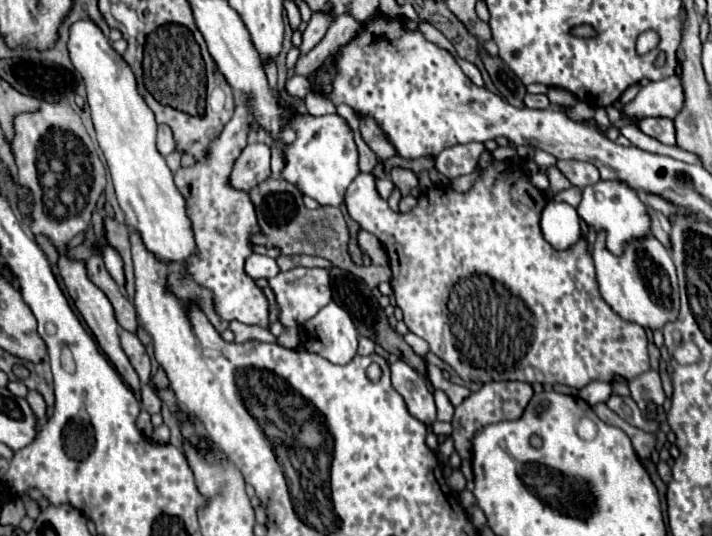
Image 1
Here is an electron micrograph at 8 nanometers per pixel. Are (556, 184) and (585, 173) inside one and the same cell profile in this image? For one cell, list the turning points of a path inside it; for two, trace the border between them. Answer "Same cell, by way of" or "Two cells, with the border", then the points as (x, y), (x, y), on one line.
Two cells, with the border (556, 166), (560, 169), (560, 172), (562, 172), (562, 174), (564, 174), (564, 176), (566, 176), (566, 178), (568, 178), (568, 180), (573, 185)

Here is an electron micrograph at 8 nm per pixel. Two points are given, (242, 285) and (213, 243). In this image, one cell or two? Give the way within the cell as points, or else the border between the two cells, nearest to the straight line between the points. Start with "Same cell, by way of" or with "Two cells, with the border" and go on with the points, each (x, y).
Same cell, by way of (220, 278)

